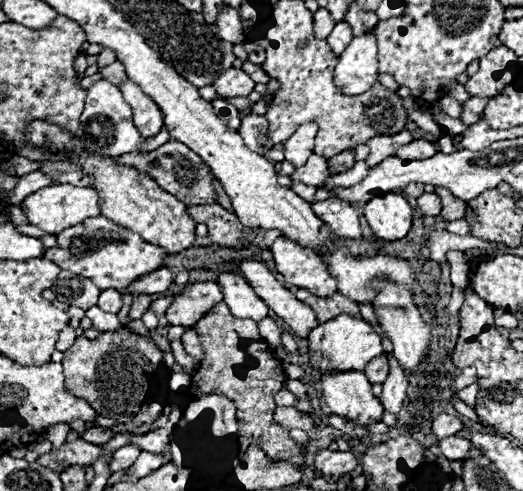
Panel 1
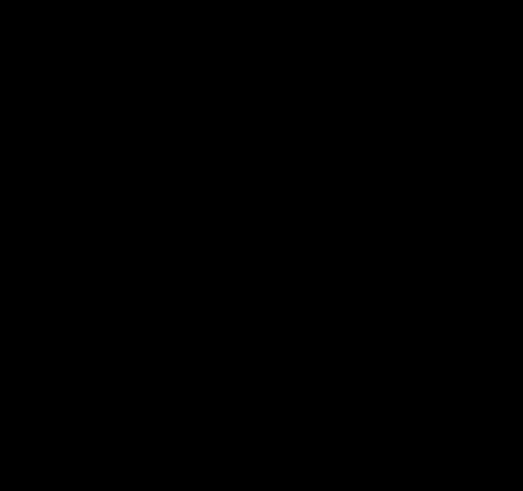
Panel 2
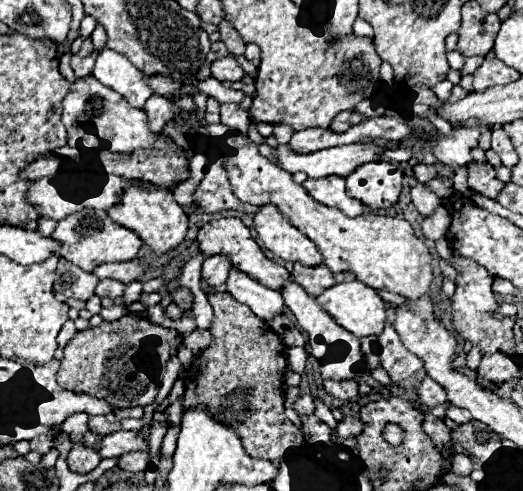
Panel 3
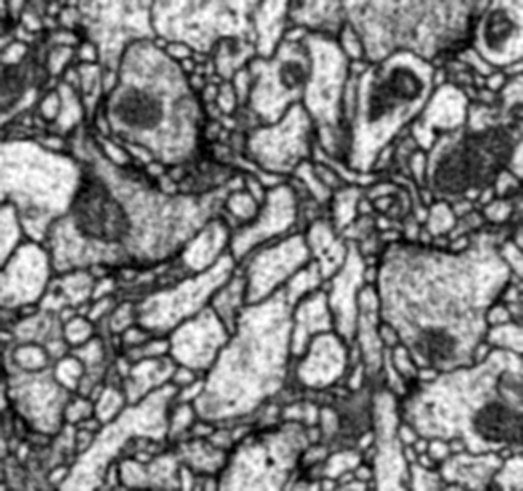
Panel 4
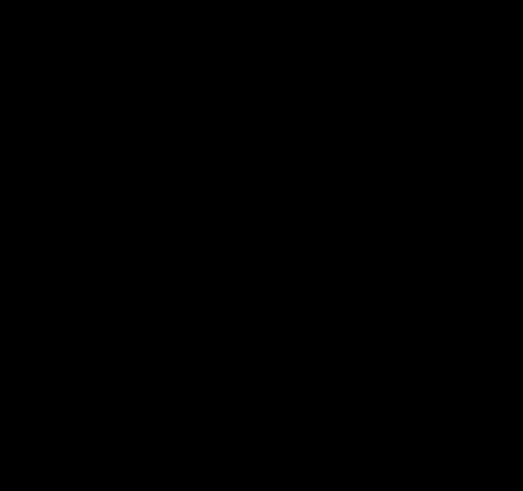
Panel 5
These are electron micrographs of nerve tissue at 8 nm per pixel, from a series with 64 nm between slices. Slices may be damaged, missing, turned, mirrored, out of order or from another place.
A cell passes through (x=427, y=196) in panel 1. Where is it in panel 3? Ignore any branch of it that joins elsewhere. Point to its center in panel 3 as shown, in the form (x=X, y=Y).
(x=424, y=173)

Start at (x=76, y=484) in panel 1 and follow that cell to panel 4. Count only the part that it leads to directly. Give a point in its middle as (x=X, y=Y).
(x=58, y=58)

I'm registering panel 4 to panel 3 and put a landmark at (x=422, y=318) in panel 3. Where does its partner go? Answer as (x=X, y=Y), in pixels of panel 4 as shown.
(x=183, y=403)

